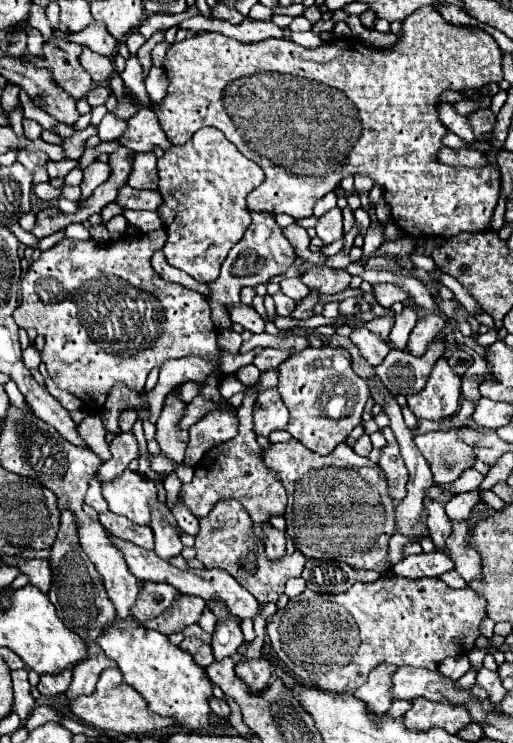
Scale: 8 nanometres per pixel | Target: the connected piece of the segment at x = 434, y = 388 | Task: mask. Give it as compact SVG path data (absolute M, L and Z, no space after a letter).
M442 358L434 364L426 386L416 394L406 396L408 408L418 420L448 418L458 412L460 382L462 378L454 374L446 358Z

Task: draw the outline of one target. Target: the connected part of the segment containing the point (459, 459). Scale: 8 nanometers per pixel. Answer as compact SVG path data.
M456 428L420 434L414 438L414 444L430 464L436 484L454 482L466 468L474 464L472 448L458 440Z

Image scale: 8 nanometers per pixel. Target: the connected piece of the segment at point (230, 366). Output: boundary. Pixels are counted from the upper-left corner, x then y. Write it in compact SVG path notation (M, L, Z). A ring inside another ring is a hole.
M246 352L246 354L226 354L222 356L222 372L224 374L232 374L236 372L238 368L246 366L253 363L254 352Z

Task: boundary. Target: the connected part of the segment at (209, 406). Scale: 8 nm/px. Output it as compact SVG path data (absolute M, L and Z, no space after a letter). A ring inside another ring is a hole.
M197 396L186 405L184 410L184 415L179 422L179 427L181 429L188 429L192 424L195 424L206 412L210 412L210 410L214 410L214 408L227 408L231 406L227 401L220 402L220 404L214 404L214 402L210 402L201 396Z

